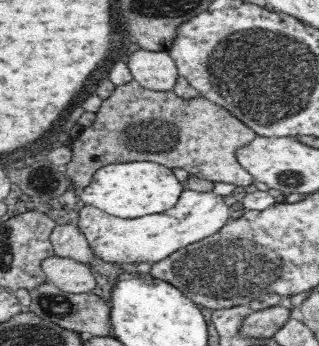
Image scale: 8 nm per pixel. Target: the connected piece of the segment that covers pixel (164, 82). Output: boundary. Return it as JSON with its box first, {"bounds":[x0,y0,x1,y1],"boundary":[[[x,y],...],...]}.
{"bounds":[127,48,181,92],"boundary":[[[141,48],[129,56],[127,65],[134,81],[156,92],[172,91],[181,76],[168,51],[154,52]]]}

